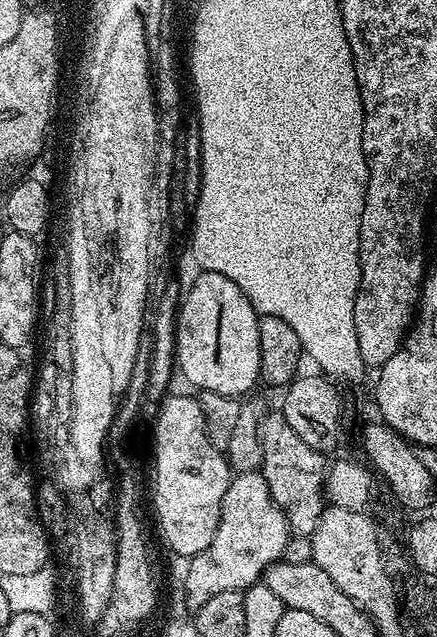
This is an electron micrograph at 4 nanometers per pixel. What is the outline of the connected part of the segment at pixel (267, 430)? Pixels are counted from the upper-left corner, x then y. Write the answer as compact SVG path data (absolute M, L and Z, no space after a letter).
M279 409L267 413L260 421L259 437L263 447L261 470L273 501L282 508L294 534L310 537L325 510L325 476L329 467L326 462L323 464L324 452L309 449L309 445L293 433L289 421L285 421Z

